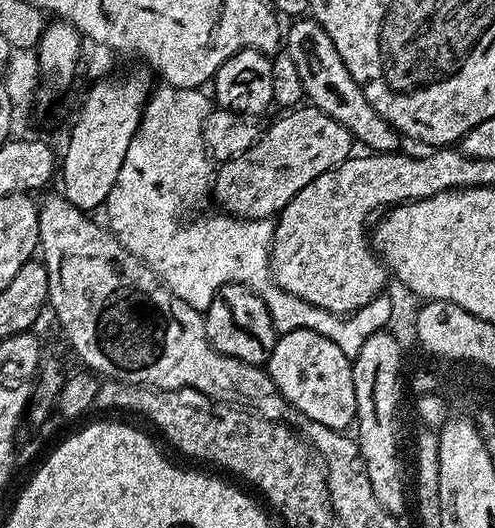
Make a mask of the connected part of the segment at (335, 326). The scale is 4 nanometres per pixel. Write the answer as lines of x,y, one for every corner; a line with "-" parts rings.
161,84
159,88
157,93
153,92
149,96
144,106
140,126
134,139
130,139
126,159
122,159
122,171
118,171
118,179
108,196
107,228
115,233
126,251
133,253
139,261
155,271
165,287
190,307
207,311
214,295
223,285
247,285
266,303
277,334
289,333
295,329
318,331
318,335
326,335
330,343
338,343
339,349
350,359
354,359
362,351
362,343
366,343
370,335
381,332
387,326
384,324
392,317
391,299
388,295
378,296
347,319
322,307
314,307
290,295
272,280
270,258
274,225
271,220
246,221
223,211
208,213
205,217
188,217
203,203
207,193
209,196
210,186
214,181
214,162
204,145
204,120
214,105
203,88
179,89
165,84

